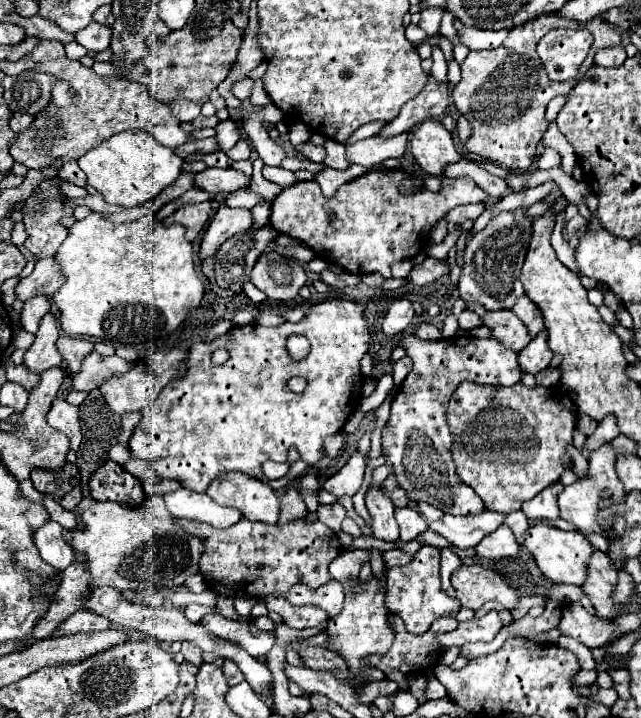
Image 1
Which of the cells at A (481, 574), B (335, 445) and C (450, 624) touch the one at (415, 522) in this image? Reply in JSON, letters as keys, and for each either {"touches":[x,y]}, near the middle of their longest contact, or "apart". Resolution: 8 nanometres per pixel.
{"A":"apart","B":"apart","C":"apart"}

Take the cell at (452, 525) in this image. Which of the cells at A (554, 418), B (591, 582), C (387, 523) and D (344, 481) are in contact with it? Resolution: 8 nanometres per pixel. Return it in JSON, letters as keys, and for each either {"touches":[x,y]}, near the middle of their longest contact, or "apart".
{"A":{"touches":[495,510]},"B":"apart","C":"apart","D":"apart"}

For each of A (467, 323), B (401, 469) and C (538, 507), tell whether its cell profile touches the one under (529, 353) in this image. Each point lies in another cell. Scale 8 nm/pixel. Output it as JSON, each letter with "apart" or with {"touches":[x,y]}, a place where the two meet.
{"A":"apart","B":{"touches":[518,364]},"C":"apart"}

